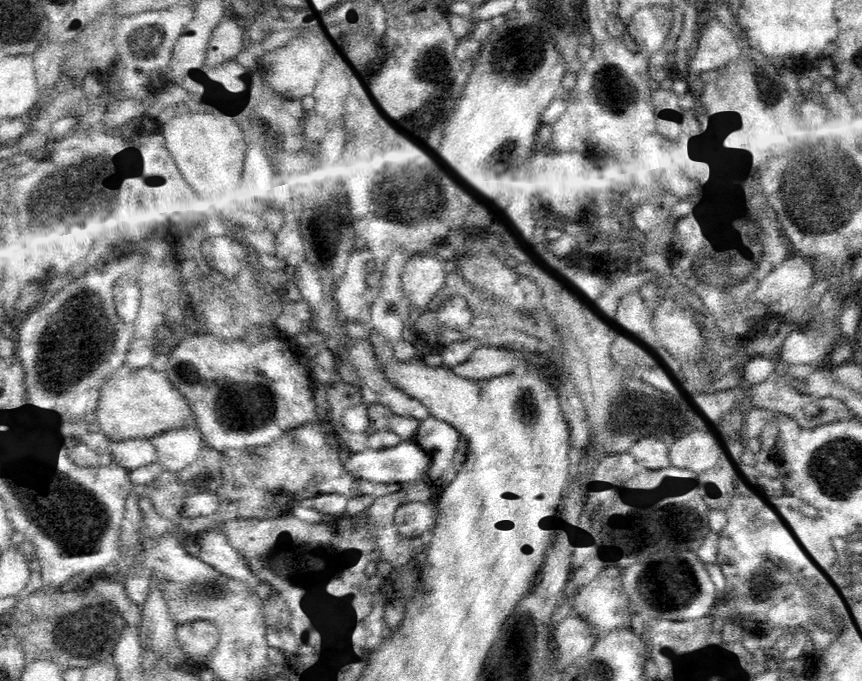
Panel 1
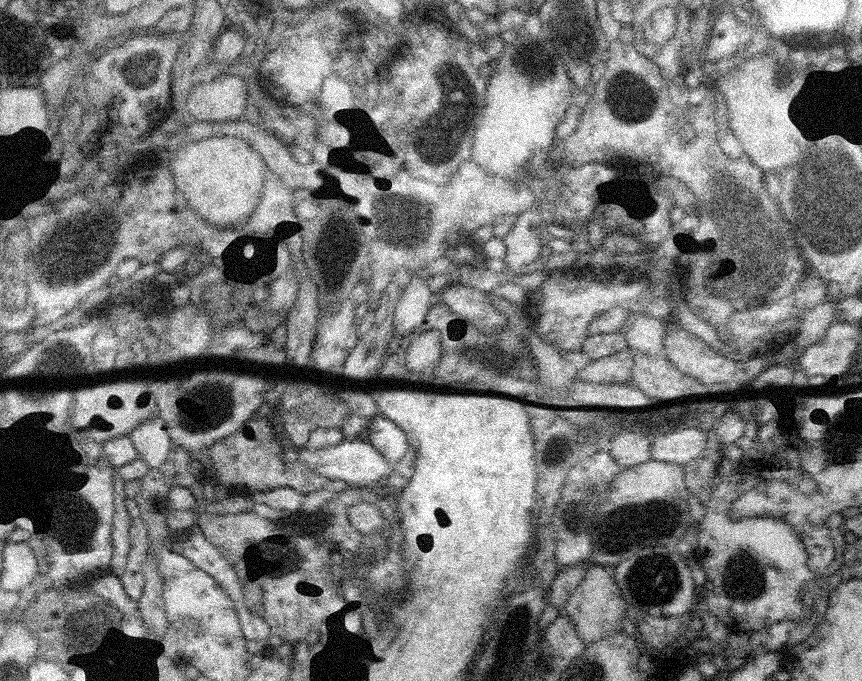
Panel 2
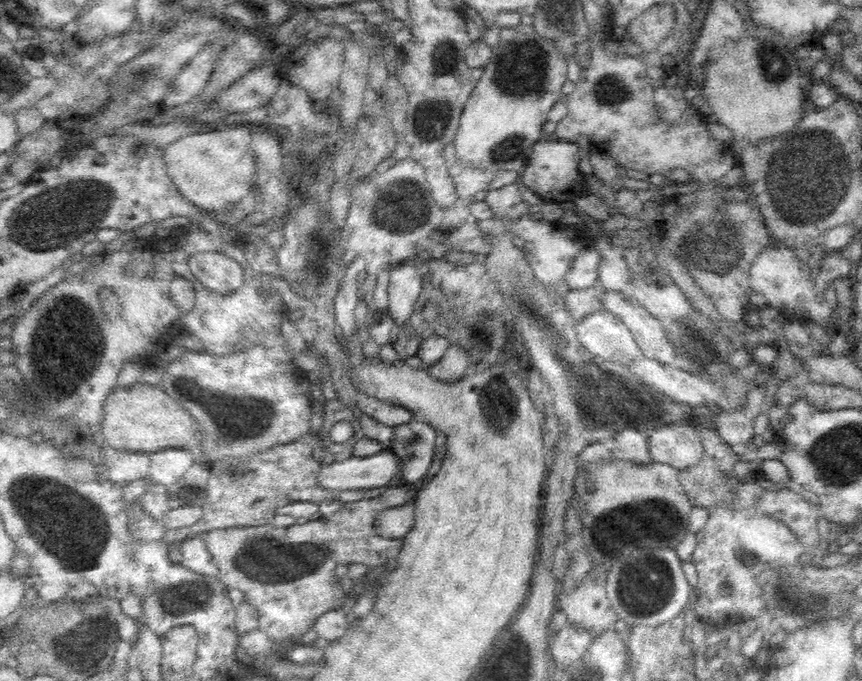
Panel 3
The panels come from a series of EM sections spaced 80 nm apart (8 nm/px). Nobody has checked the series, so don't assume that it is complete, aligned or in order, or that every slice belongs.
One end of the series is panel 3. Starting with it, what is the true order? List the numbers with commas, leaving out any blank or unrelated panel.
3, 1, 2

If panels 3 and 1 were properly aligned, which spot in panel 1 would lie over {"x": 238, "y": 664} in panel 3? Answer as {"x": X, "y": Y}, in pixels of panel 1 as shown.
{"x": 269, "y": 667}

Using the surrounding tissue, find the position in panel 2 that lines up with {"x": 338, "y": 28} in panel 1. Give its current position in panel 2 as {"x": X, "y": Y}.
{"x": 351, "y": 16}

